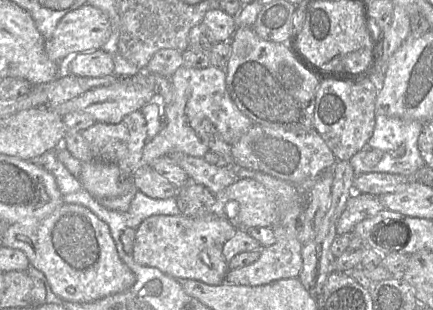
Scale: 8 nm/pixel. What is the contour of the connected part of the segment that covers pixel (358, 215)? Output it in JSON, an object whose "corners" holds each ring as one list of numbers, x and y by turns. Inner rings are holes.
{"corners":[[353,192,336,223,336,234,350,234,359,222,374,217,384,209,379,196]]}

